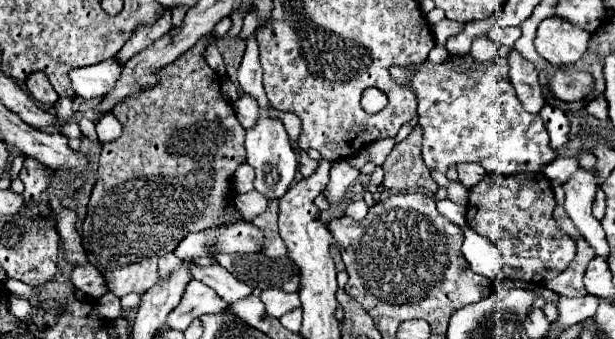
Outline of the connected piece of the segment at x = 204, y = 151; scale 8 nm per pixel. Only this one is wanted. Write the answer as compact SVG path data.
M211 34L209 36L203 36L191 50L187 50L175 64L163 68L159 72L159 86L155 88L147 88L147 90L141 90L137 92L135 96L127 98L123 104L117 104L113 108L113 114L119 118L121 126L123 126L123 134L119 140L111 142L111 144L103 144L101 148L101 158L99 158L99 168L97 168L97 182L93 186L93 192L91 192L91 200L89 200L89 206L87 206L87 216L83 220L83 250L87 252L87 258L91 264L95 264L97 268L103 268L103 276L107 280L107 288L117 296L117 298L123 298L125 294L129 292L137 292L137 294L143 294L147 292L153 284L157 284L159 280L159 272L157 272L157 260L161 254L167 254L167 252L173 252L177 248L177 244L189 234L189 232L199 232L199 230L205 230L205 228L211 228L211 226L217 226L221 224L221 214L223 214L223 208L227 204L227 198L231 194L231 176L233 172L237 170L239 164L245 162L245 130L243 126L239 124L233 108L229 102L223 100L223 94L221 94L221 86L219 86L219 80L217 76L213 74L213 70L207 66L205 58L203 58L203 52L207 48L211 40Z

